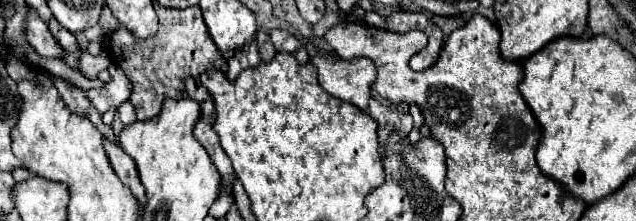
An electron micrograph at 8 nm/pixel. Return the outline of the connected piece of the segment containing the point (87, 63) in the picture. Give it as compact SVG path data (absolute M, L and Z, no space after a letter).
M82 51L82 55L80 55L80 73L86 77L86 79L98 79L98 73L100 71L104 71L104 69L108 69L110 67L110 57L108 55L98 55L98 57L94 57L94 55L90 55L88 51Z

